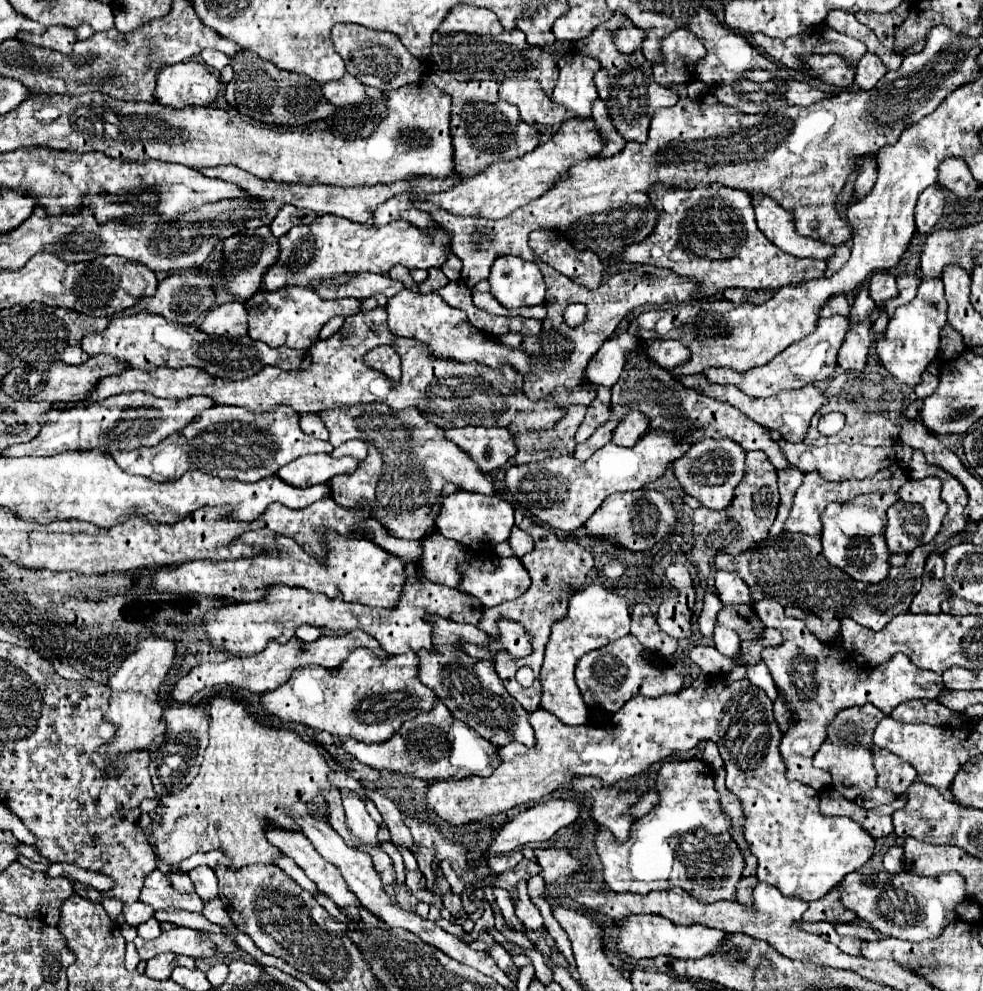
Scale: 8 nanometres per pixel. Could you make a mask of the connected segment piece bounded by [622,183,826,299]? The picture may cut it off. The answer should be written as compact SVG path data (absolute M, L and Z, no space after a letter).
M656 183L648 197L658 209L656 227L646 241L630 245L622 253L622 261L664 267L692 277L700 285L694 299L714 297L728 287L750 291L800 285L802 281L822 277L826 271L826 261L798 259L770 243L756 227L754 209L746 191L724 185L696 185L694 189L686 189Z

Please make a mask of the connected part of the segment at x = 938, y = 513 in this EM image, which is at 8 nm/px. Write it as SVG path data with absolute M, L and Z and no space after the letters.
M924 477L920 481L908 479L898 495L900 499L888 509L886 543L890 553L912 553L912 549L916 549L918 545L926 545L936 537L948 509L940 497L940 479L936 477Z

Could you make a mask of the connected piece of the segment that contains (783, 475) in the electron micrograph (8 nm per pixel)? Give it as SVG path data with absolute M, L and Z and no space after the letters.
M790 467L790 469L784 469L784 471L778 471L778 485L780 485L780 507L778 507L778 515L776 515L776 521L770 529L770 535L778 535L782 533L782 525L790 513L790 505L792 505L792 499L796 495L796 489L802 485L802 479L804 479L804 473L798 471L796 467Z

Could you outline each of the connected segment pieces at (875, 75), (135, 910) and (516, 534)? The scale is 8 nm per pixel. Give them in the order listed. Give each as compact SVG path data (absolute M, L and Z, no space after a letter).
M866 53L866 55L862 57L862 61L858 63L854 83L856 83L860 89L864 89L864 91L874 89L874 85L886 75L886 71L888 71L888 69L882 65L882 61L880 61L874 53Z
M136 901L130 905L124 905L124 917L126 917L128 925L138 927L138 925L142 925L142 921L148 921L150 917L154 917L154 909L142 901Z
M514 525L508 543L510 543L510 547L514 549L516 557L522 557L522 555L526 555L526 553L530 553L530 551L534 549L534 541L532 541L532 537L530 537L526 531L522 531L518 525Z

